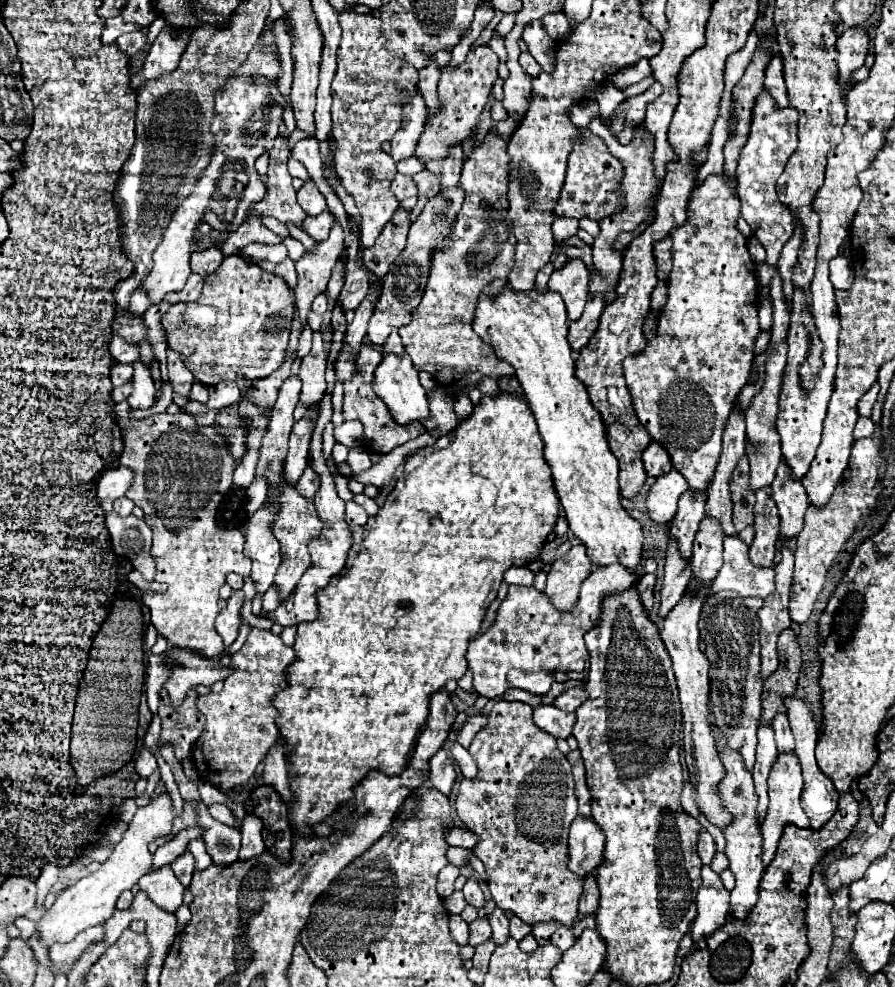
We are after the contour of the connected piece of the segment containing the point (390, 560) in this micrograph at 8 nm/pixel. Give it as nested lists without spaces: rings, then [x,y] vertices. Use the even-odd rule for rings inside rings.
[[[500,392],[498,398],[484,396],[482,404],[474,408],[470,418],[464,418],[456,430],[452,430],[448,436],[438,438],[432,446],[426,446],[418,450],[414,456],[410,456],[404,464],[404,474],[396,480],[394,490],[390,492],[388,500],[380,508],[378,516],[368,518],[364,526],[351,527],[352,546],[346,558],[344,570],[330,580],[330,584],[322,590],[318,590],[318,620],[308,624],[298,624],[298,634],[294,642],[296,660],[286,668],[286,682],[288,686],[274,696],[274,708],[278,708],[278,730],[280,736],[286,742],[286,756],[288,756],[288,784],[292,792],[292,806],[288,814],[288,822],[294,828],[296,834],[308,838],[314,836],[314,826],[320,824],[324,818],[328,818],[332,812],[336,812],[342,802],[350,800],[354,794],[354,788],[366,778],[370,770],[380,770],[388,776],[398,776],[404,772],[410,752],[414,746],[414,740],[418,732],[426,724],[428,716],[428,702],[430,694],[444,688],[446,680],[462,678],[468,662],[464,658],[468,640],[478,634],[480,622],[488,610],[488,606],[496,600],[496,592],[502,580],[502,574],[510,566],[524,566],[526,560],[532,560],[540,554],[546,536],[554,530],[556,518],[558,518],[558,496],[552,482],[550,466],[544,460],[544,442],[538,436],[536,420],[526,404],[526,400],[516,398],[512,394]]]

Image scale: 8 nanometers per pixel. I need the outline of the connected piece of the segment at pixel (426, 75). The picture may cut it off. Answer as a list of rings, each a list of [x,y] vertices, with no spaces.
[[[430,58],[428,66],[420,70],[418,90],[422,92],[422,98],[424,98],[424,104],[428,108],[428,114],[434,112],[434,108],[438,108],[438,68],[436,68],[434,58]]]

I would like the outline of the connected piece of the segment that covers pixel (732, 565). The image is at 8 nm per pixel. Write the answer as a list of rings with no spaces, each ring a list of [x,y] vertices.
[[[726,536],[724,540],[724,566],[720,568],[712,592],[734,590],[742,596],[758,596],[758,590],[774,590],[774,572],[772,568],[762,568],[762,576],[752,580],[756,566],[748,558],[748,546],[738,536]]]

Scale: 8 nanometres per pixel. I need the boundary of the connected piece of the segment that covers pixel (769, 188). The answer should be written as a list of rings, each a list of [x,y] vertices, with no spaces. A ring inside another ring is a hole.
[[[764,90],[754,106],[752,114],[752,126],[746,146],[740,152],[736,180],[738,180],[738,196],[742,202],[742,218],[752,228],[754,236],[766,250],[766,264],[772,268],[778,268],[778,256],[782,252],[782,246],[792,236],[792,220],[790,210],[780,204],[776,196],[776,180],[784,172],[788,156],[794,152],[798,144],[798,112],[794,108],[778,108],[770,94]]]

